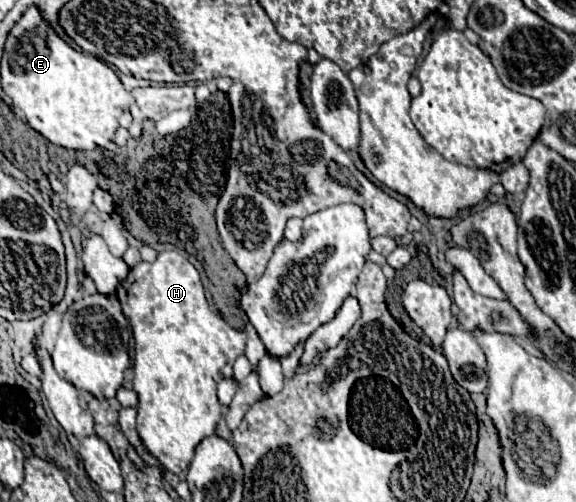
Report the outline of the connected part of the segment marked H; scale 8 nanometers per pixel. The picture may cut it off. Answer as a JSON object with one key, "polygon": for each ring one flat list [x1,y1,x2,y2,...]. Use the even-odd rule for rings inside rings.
{"polygon":[[159,252,155,262,139,262,137,266,133,266,129,270,129,276,117,286,117,298,121,302,123,314,129,318,129,324,133,328,133,338,135,338,133,390,137,392,137,398,139,398,139,402,137,402,137,430,139,430,139,436,145,442,145,446,149,448,149,452,159,458,159,462,165,466,165,470,171,470,173,474,179,476,181,472,185,472,189,468,189,464,191,464,191,460,195,456,195,448,201,444,201,440,215,434,215,428,217,428,217,422,219,422,217,418,221,418,221,405,217,397,217,384,219,384,221,378,227,378,227,376,233,374,233,362,231,362,231,358,225,358,225,354,223,354,223,338,247,338,247,334,231,328,221,316,217,316,209,308,207,298,205,298,205,290,201,286,199,272,195,270,195,266,185,256,181,256,177,252]]}

